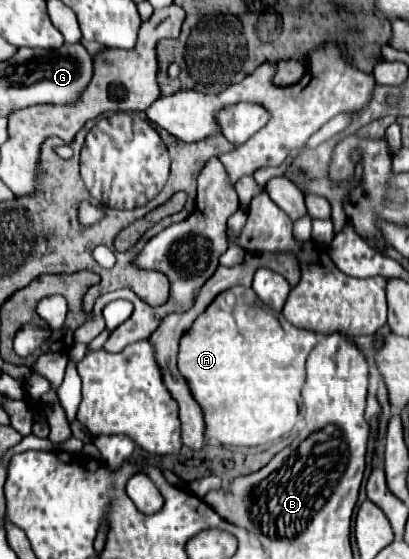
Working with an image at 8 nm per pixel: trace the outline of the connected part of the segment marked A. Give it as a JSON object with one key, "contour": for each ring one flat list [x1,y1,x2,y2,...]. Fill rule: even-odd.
{"contour":[[233,287,219,293,181,339,177,361,181,375,193,385,197,403,205,409,207,439,217,439,221,445,255,447,287,435,297,423,297,403,301,403,301,385,305,383,305,359,317,341,319,335,315,331,291,325,281,311,269,309,253,289]]}

